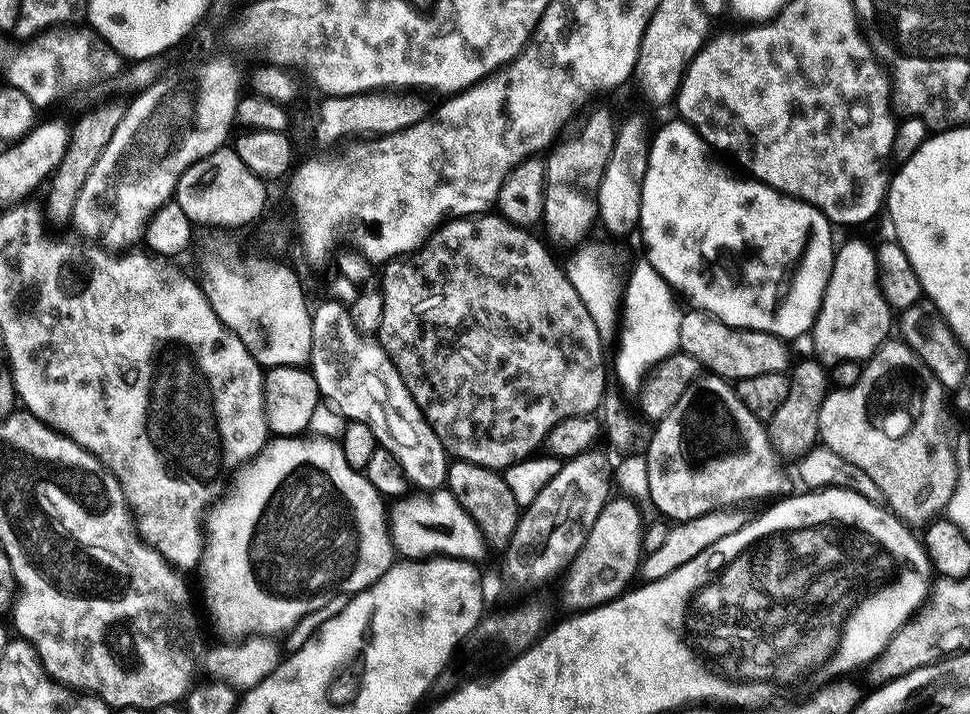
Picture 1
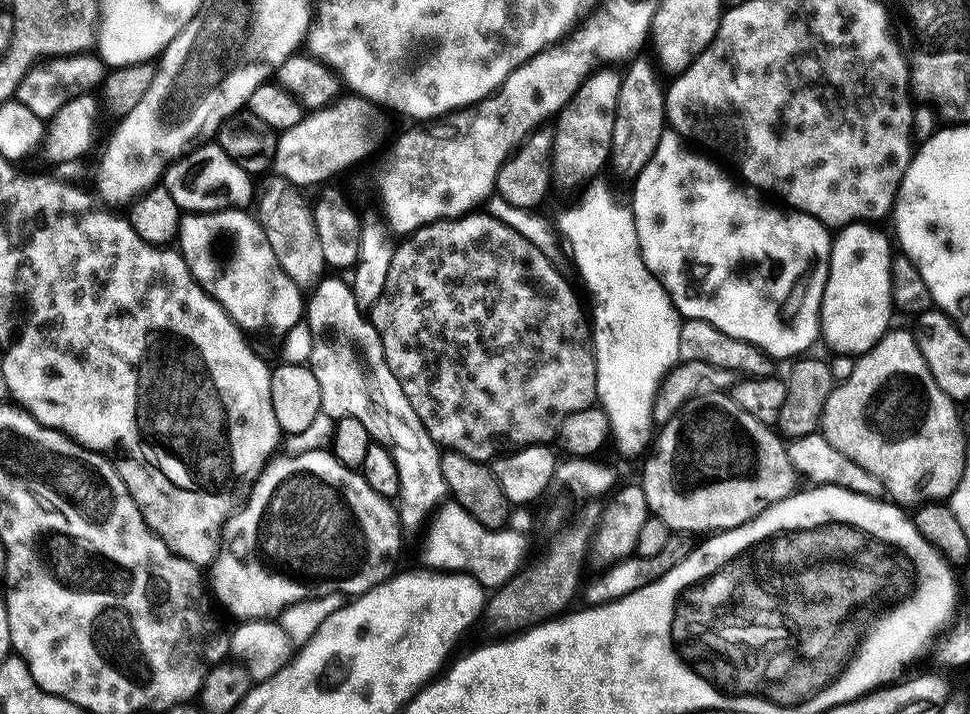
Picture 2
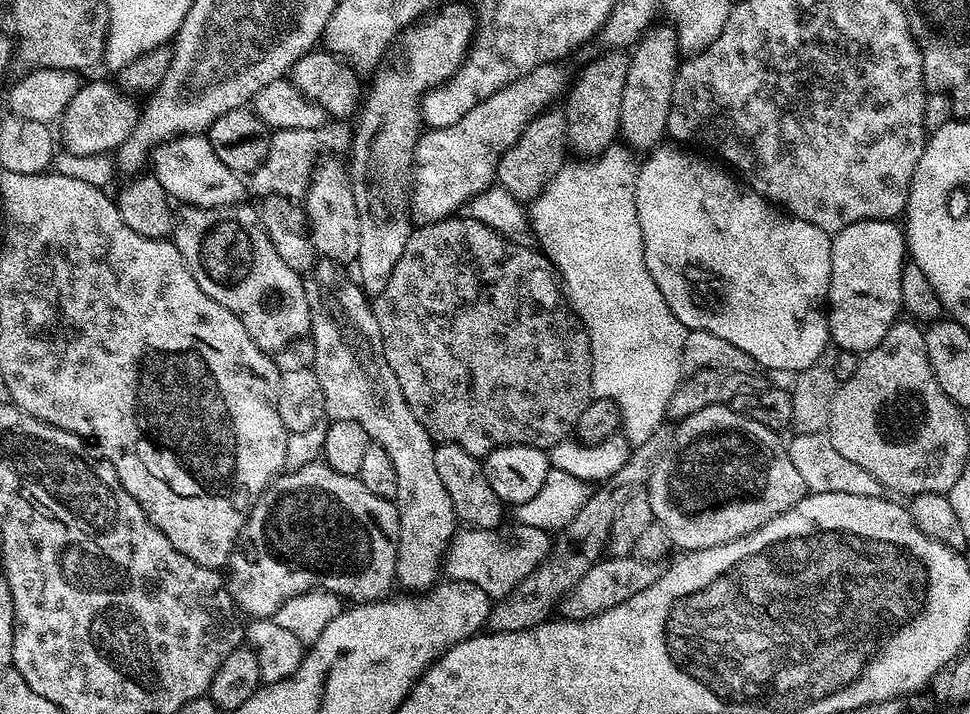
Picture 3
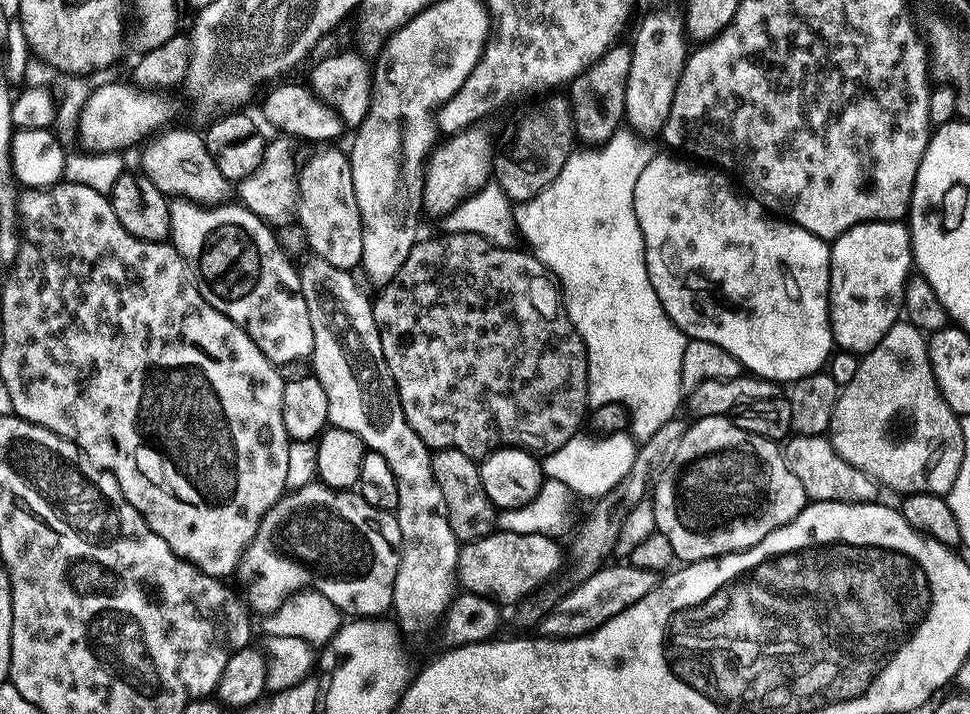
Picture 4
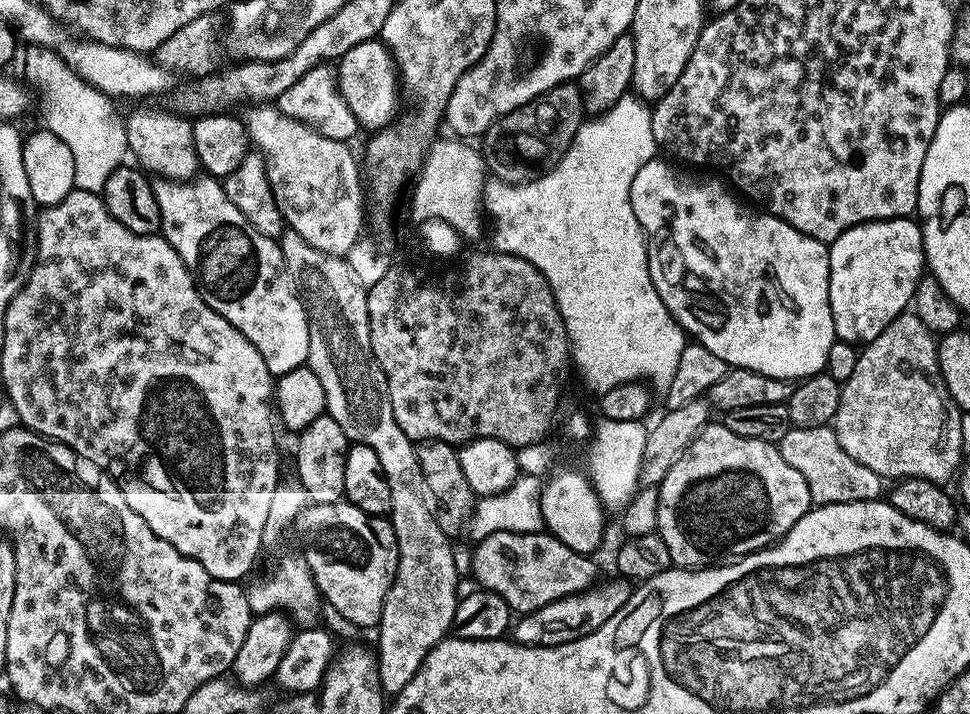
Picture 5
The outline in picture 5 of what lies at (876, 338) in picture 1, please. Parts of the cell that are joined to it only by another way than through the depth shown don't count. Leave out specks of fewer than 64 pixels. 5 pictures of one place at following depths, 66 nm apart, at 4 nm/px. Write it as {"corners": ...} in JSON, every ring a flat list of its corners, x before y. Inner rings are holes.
{"corners":[[915,219,876,220,872,224,859,224,846,230,828,250,830,258,830,314,834,318,836,339,848,344,863,346,869,344,894,318,901,316,911,305,916,283,926,272,924,258,924,234]]}

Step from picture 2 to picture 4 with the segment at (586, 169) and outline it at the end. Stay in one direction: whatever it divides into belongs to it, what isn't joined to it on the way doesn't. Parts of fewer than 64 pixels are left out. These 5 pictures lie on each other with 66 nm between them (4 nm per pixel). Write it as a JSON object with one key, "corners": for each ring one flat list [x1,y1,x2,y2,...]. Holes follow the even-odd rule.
{"corners":[[617,42,571,81,572,121,576,127,577,141,588,146,599,146,625,123,626,78,630,78,631,57,631,47,627,43]]}

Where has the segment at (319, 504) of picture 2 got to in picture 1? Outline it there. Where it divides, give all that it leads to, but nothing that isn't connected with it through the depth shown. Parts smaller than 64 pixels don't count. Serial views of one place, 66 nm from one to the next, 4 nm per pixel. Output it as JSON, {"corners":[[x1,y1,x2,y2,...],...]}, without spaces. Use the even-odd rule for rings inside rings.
{"corners":[[277,436,277,437,275,437,275,438,272,438,272,439,269,439,269,441,268,441,268,443,267,443,267,444,265,444,265,446,264,446,264,449,262,449,262,451,261,451,261,452,260,452,260,453,259,453,259,454,258,454,258,455,257,455,257,456,256,456,256,457,255,457,255,459,253,459,253,460,252,460,252,461,251,461,251,462,250,462,250,463,249,463,249,464,248,464,248,465,247,465,247,467,245,467,245,468,244,468,244,469,243,469,243,472,242,472,242,475,244,475,244,477,242,477,242,478,241,478,241,480,240,480,240,481,238,481,238,482,237,482,237,484,236,484,236,486,235,486,235,484,234,484,234,485,233,485,233,486,232,486,232,487,231,487,231,490,230,490,230,491,229,491,229,492,228,492,228,493,227,493,227,495,225,495,225,496,224,496,224,497,223,497,223,498,222,498,222,499,220,499,220,500,218,500,218,501,217,501,217,502,216,502,216,503,215,503,215,504,213,504,213,505,212,505,212,507,211,507,211,509,210,509,210,511,209,511,209,512,208,512,208,513,207,513,207,516,206,516,206,539,205,539,205,542,204,542,204,557,203,557,203,558,201,558,201,560,200,560,200,563,199,563,199,565,198,565,198,573,199,573,199,572,200,572,200,588,201,588,201,590,202,590,202,591,204,591,204,604,205,604,205,606,206,606,206,607,208,607,208,612,209,612,209,614,210,614,210,615,212,615,212,620,213,620,213,622,214,622,214,623,216,623,216,628,217,628,217,630,218,630,218,631,220,631,220,632,221,632,221,634,222,634,222,635,224,635,224,636,221,636,221,637,224,637,224,638,243,638,243,637,245,637,245,636,270,636,270,637,273,637,273,638,276,638,276,637,279,637,279,636,280,636,280,635,281,635,281,634,284,634,284,633,287,633,287,631,288,631,288,629,290,629,290,628,293,628,293,627,294,627,294,625,296,625,296,624,297,624,297,622,298,622,298,621,299,621,299,620,301,620,301,619,302,619,302,618,306,618,306,614,310,614,310,613,311,613,311,612,313,612,313,611,314,611,314,610,318,610,318,609,319,609,319,608,321,608,321,607,322,607,322,606,326,606,326,602,327,602,327,601,328,601,328,600,329,600,329,599,330,599,330,598,334,598,334,597,335,597,335,596,346,596,346,597,351,597,351,596,352,596,352,595,353,595,353,594,355,594,355,593,357,593,357,592,361,592,361,591,362,591,362,590,366,590,366,589,367,589,367,588,368,588,368,587,369,587,369,586,371,586,371,584,373,584,373,583,374,583,374,582,378,582,378,578,382,578,382,574,386,574,386,570,390,570,390,569,391,569,391,568,392,568,392,566,393,566,393,563,394,563,394,549,393,549,393,547,392,547,392,534,391,534,391,531,390,531,390,512,389,512,389,509,388,509,388,508,387,508,387,507,386,507,386,500,385,500,385,497,383,497,383,496,381,496,381,494,380,494,380,492,379,492,379,491,378,491,378,490,374,490,374,486,373,486,373,485,372,485,372,484,371,484,371,483,370,483,370,482,369,482,369,481,368,481,368,477,367,477,367,475,365,475,365,473,364,473,364,472,363,472,363,471,360,471,360,470,358,470,358,469,354,469,354,468,352,468,352,467,351,467,351,466,350,466,350,464,349,464,349,462,348,462,348,461,347,461,347,460,346,460,346,458,345,458,345,457,344,457,344,454,343,454,343,450,342,450,342,448,341,448,341,445,340,445,340,444,339,444,339,443,337,443,337,441,336,441,336,440,335,440,335,439,334,439,334,441,332,441,332,440,304,440,304,439,308,439,308,438,301,438,301,437,300,437,300,436]]}

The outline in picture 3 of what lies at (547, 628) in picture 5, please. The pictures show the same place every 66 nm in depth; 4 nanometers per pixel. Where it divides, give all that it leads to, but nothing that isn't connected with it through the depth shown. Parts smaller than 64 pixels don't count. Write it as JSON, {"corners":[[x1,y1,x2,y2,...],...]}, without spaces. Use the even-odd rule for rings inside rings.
{"corners":[[633,555,601,558,594,567,586,570,584,577,560,601,559,615,564,620,588,620,591,616,598,616,601,612,634,598,634,594,642,594,642,590,654,586,654,582,662,578,664,570,663,563,646,562]]}

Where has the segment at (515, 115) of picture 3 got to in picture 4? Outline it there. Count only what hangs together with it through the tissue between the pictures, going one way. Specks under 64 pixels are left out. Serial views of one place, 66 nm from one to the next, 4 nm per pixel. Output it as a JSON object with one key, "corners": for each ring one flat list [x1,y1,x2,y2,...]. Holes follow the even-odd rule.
{"corners":[[484,126,463,128,460,132,441,139,427,153,422,204,425,209,428,207,437,218,451,212,461,199,479,191,492,176,494,147,492,148,492,140,488,137,487,130,480,127]]}

